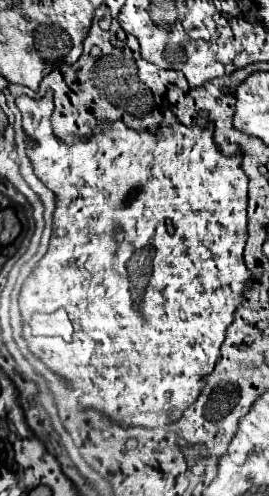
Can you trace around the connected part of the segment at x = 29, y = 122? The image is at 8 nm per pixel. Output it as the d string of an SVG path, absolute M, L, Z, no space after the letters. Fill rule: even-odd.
M46 91L46 95L42 99L30 99L30 97L22 95L22 97L16 99L16 105L22 111L24 131L30 135L32 141L36 141L36 149L28 151L30 161L34 165L34 173L38 175L38 179L48 189L52 189L56 193L56 205L58 205L56 213L54 213L54 233L52 233L48 253L36 265L32 275L26 279L26 283L22 287L22 293L20 293L20 309L22 309L22 317L24 317L24 337L28 339L30 351L34 355L38 355L54 373L64 377L74 389L80 391L80 405L82 407L98 409L104 415L108 415L108 417L112 417L112 419L116 419L120 423L142 425L142 427L166 425L168 421L180 417L180 413L190 403L196 401L196 397L198 397L198 393L202 389L200 381L216 365L216 359L220 355L220 345L224 341L226 327L234 319L236 305L240 303L246 279L250 277L244 255L242 255L244 245L246 245L248 179L244 177L244 173L240 169L240 155L236 155L236 157L234 155L232 157L222 155L216 149L214 141L212 141L212 131L210 129L184 127L170 113L164 113L166 119L164 119L164 125L162 125L158 135L144 133L144 131L132 131L124 123L114 123L114 125L102 123L98 127L98 131L88 141L78 141L78 143L74 143L74 147L66 147L52 133L52 125L50 125L50 115L54 111L54 93L52 91ZM146 247L154 249L152 273L150 273L150 281L148 281L148 287L146 287L144 295L136 297L130 291L130 277L128 277L128 271L126 271L126 263L130 261L130 257L136 251L146 249Z

